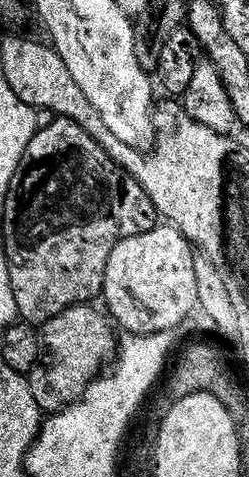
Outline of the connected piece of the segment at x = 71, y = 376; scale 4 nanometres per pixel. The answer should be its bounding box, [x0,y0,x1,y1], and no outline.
[27,304,114,412]

